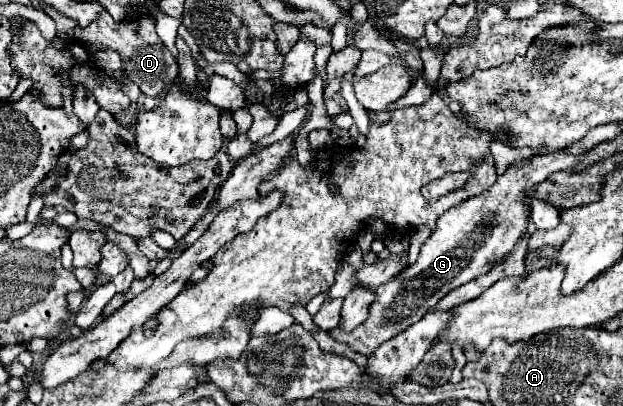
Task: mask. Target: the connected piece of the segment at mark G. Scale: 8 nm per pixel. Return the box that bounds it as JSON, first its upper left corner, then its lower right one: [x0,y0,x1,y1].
[330,147,600,357]

